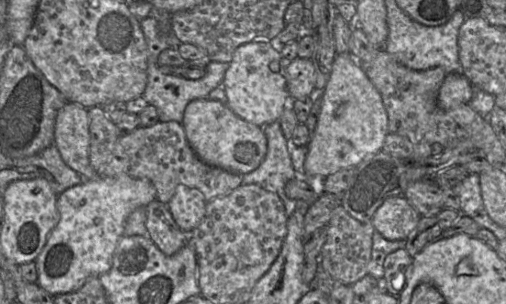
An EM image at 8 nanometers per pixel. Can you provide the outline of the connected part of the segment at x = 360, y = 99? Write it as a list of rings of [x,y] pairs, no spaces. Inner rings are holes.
[[[350,53],[336,54],[322,92],[317,125],[308,143],[305,175],[326,178],[340,169],[356,167],[381,151],[387,134],[387,112],[379,92]]]

